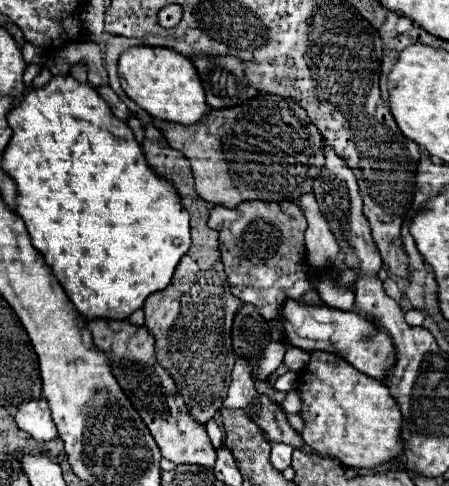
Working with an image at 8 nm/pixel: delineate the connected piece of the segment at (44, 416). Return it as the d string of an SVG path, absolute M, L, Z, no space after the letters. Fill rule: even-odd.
M44 398L20 404L16 414L16 424L20 430L28 432L36 442L48 442L58 436L58 430L50 416L48 402Z

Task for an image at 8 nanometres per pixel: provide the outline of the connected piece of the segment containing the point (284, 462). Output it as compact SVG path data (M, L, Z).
M272 444L272 452L270 452L270 462L276 470L284 470L290 466L290 458L292 458L294 448L290 448L288 444Z

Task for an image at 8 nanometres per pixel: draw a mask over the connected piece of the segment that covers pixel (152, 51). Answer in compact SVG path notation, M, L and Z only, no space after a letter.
M152 46L128 48L128 52L122 52L118 60L118 74L122 78L122 90L128 94L128 98L132 98L156 120L194 124L208 112L198 72L192 62L178 52Z

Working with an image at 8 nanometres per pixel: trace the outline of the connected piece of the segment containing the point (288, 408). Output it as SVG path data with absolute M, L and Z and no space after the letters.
M296 390L288 392L286 398L284 398L284 402L280 404L280 408L282 408L282 412L286 412L286 414L300 414L300 408L302 408L300 394L298 394Z

